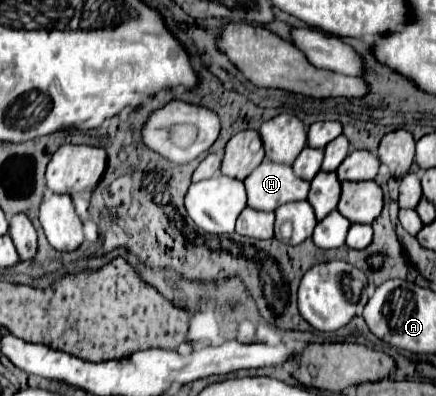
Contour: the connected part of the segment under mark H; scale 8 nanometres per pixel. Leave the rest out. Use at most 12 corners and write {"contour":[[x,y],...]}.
{"contour":[[264,160],[246,180],[248,206],[306,200],[292,166]]}

